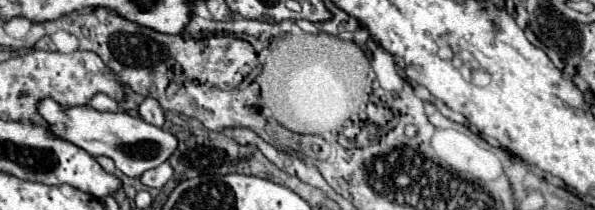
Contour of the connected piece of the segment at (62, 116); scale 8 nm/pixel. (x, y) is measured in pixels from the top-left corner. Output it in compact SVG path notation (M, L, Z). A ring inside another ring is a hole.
M47 97L37 103L37 113L45 119L49 133L81 147L93 157L103 155L113 159L115 167L127 177L139 177L143 171L161 165L171 157L173 149L177 147L177 139L169 131L157 129L125 111L117 111L117 113L97 111L91 105L67 107Z

